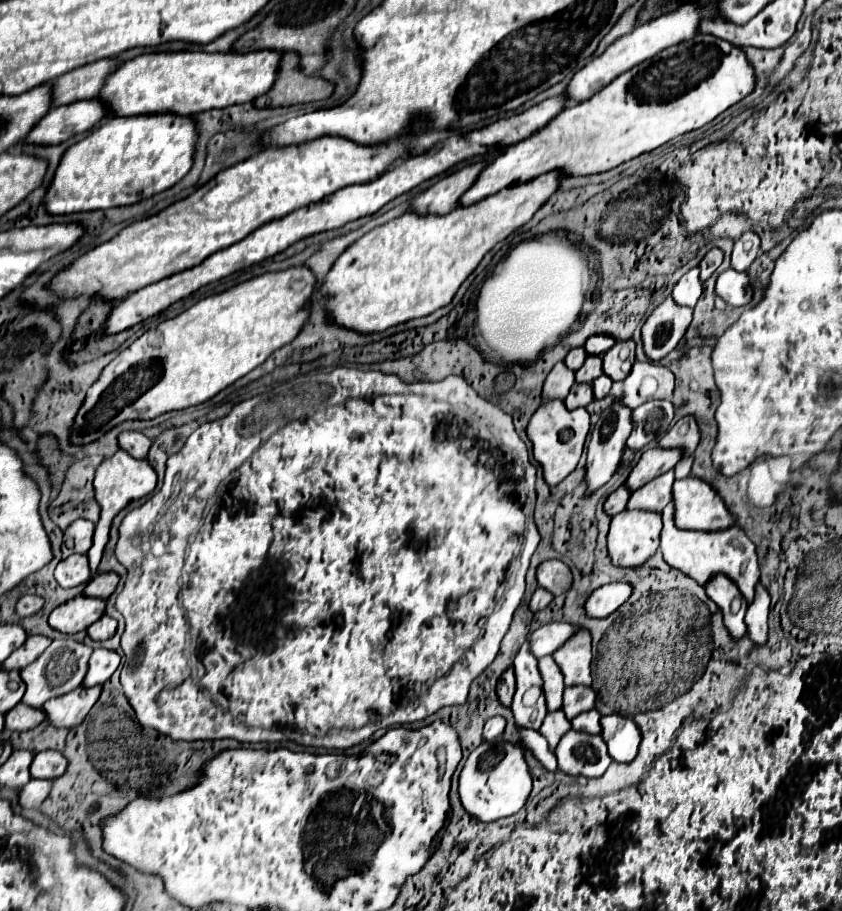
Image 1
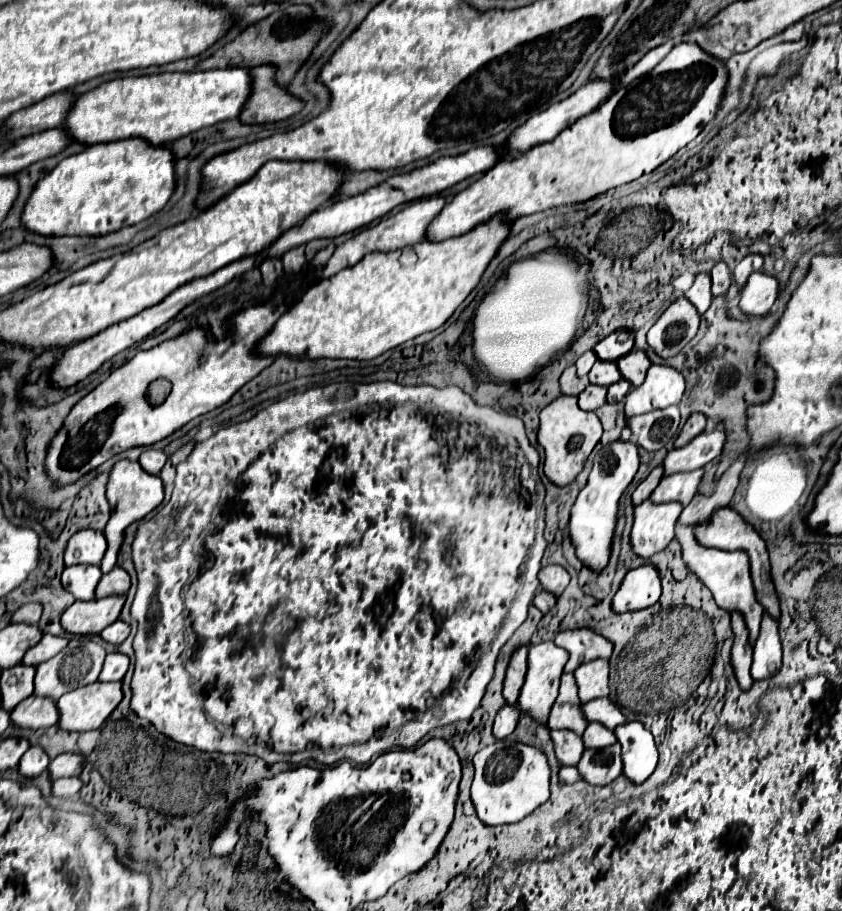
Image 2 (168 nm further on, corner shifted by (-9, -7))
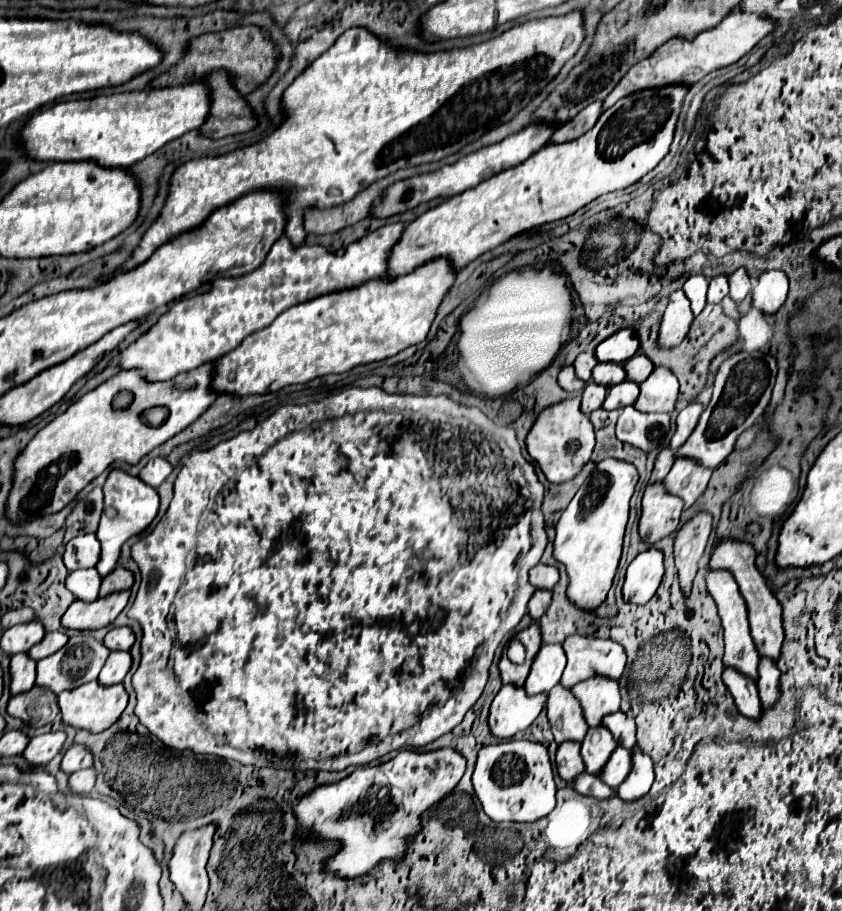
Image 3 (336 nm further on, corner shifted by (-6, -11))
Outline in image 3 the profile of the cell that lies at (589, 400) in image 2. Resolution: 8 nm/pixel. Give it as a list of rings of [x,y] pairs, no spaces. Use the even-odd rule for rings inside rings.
[[[588,382],[588,386],[582,392],[582,412],[590,414],[590,412],[598,410],[602,406],[604,398],[606,398],[606,388],[600,384]]]

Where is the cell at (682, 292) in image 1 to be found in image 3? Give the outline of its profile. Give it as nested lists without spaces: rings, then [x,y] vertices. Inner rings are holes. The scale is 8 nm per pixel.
[[[694,274],[690,276],[686,282],[684,282],[684,294],[686,298],[692,302],[692,312],[694,316],[698,316],[704,306],[706,306],[706,290],[708,290],[708,278],[706,276],[700,276],[700,274]]]

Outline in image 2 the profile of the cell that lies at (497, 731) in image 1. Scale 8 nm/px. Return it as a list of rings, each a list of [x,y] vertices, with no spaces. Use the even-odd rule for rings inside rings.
[[[505,704],[497,716],[495,716],[495,722],[493,722],[493,736],[497,740],[503,740],[507,738],[519,724],[519,718],[521,718],[521,710],[519,706],[511,706],[511,704]]]

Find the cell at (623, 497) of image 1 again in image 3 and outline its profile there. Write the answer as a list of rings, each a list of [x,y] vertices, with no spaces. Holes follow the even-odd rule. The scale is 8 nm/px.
[[[664,448],[656,458],[656,464],[654,464],[654,470],[652,470],[652,476],[650,476],[650,484],[662,482],[666,478],[666,474],[670,472],[672,464],[674,464],[674,454],[672,454],[670,448]]]

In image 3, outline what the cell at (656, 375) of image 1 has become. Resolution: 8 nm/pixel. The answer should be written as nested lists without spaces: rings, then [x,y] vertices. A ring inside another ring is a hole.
[[[654,368],[652,374],[640,384],[640,396],[634,402],[638,412],[674,412],[678,400],[678,380],[668,368]]]

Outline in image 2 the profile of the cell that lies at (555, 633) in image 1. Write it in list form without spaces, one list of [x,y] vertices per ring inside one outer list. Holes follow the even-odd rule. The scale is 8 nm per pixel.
[[[589,628],[559,632],[559,636],[555,636],[553,642],[569,652],[569,662],[565,664],[565,672],[575,672],[581,664],[599,658],[609,660],[613,654],[613,642],[595,634]]]

